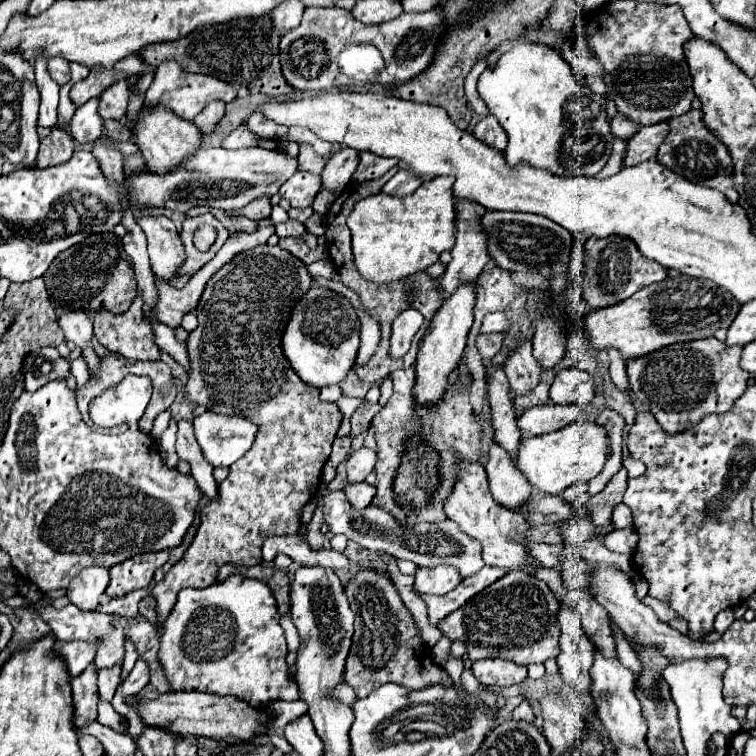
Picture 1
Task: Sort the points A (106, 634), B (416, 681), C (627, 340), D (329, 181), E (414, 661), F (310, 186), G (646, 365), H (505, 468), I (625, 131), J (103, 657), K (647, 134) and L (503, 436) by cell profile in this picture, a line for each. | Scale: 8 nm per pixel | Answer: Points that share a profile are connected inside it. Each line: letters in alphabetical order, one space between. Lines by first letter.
A J
B E
C
D
F
G
H
I
K
L

